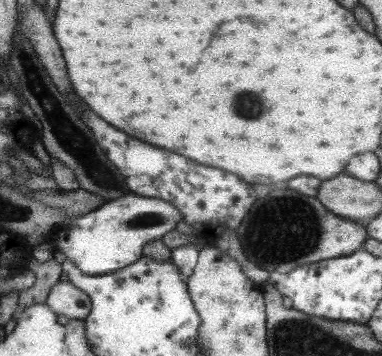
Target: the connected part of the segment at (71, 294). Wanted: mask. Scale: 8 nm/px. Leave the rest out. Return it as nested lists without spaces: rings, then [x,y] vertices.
[[[59,281],[52,287],[46,302],[56,315],[84,320],[91,313],[91,299],[86,292],[76,288],[70,281]]]

